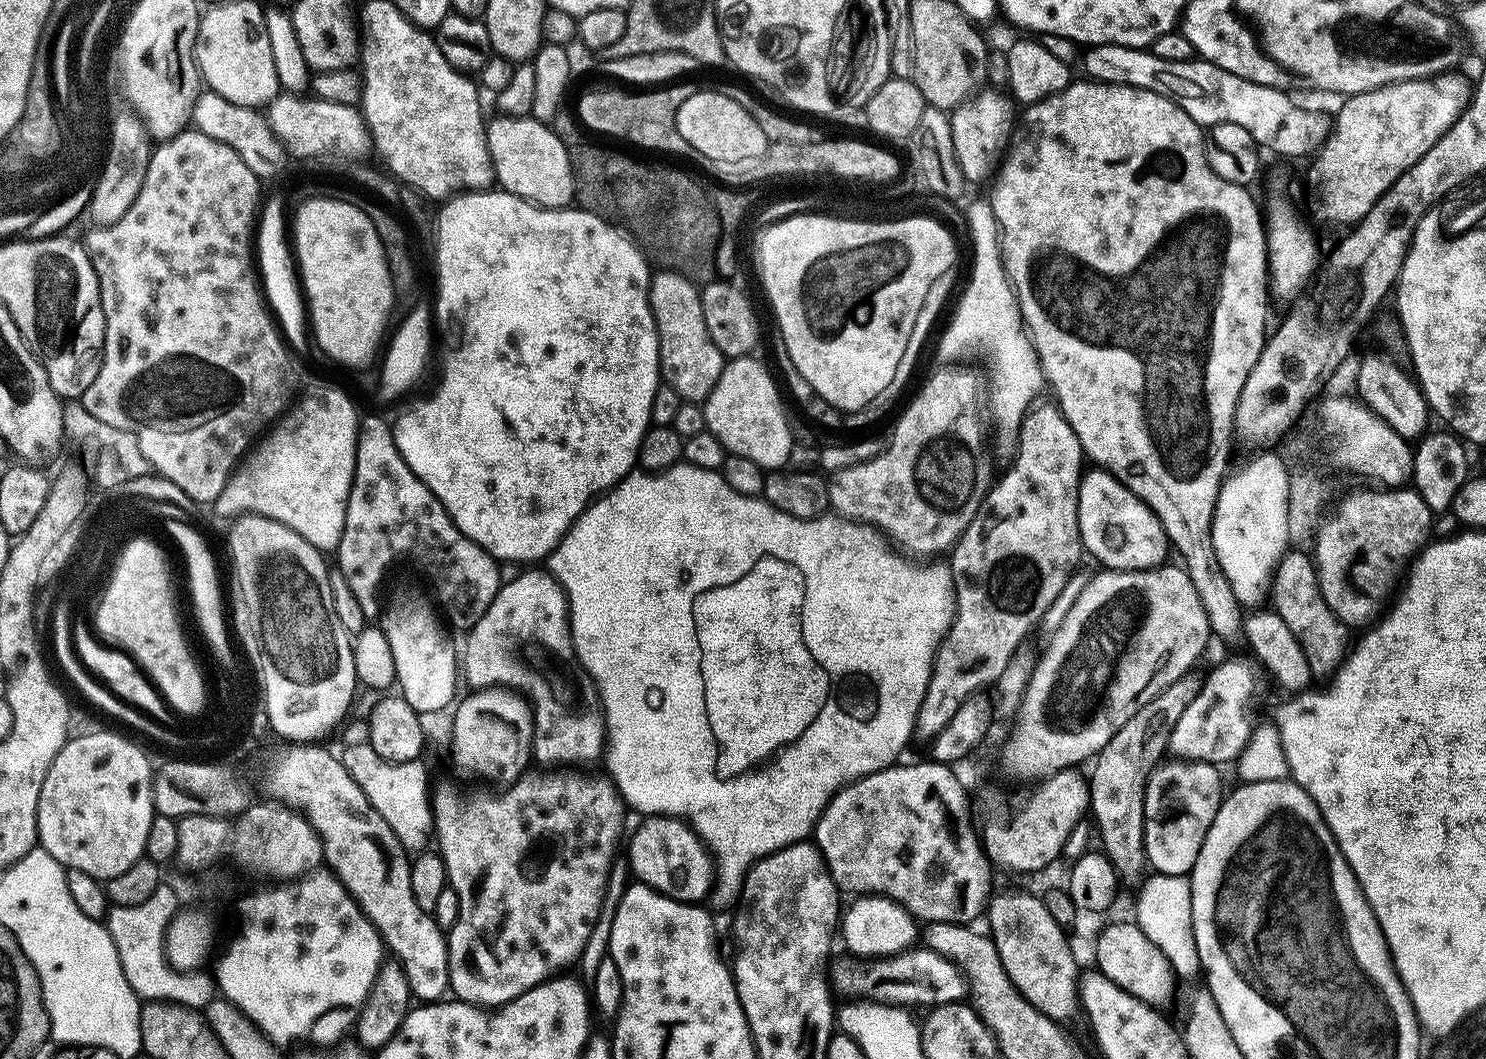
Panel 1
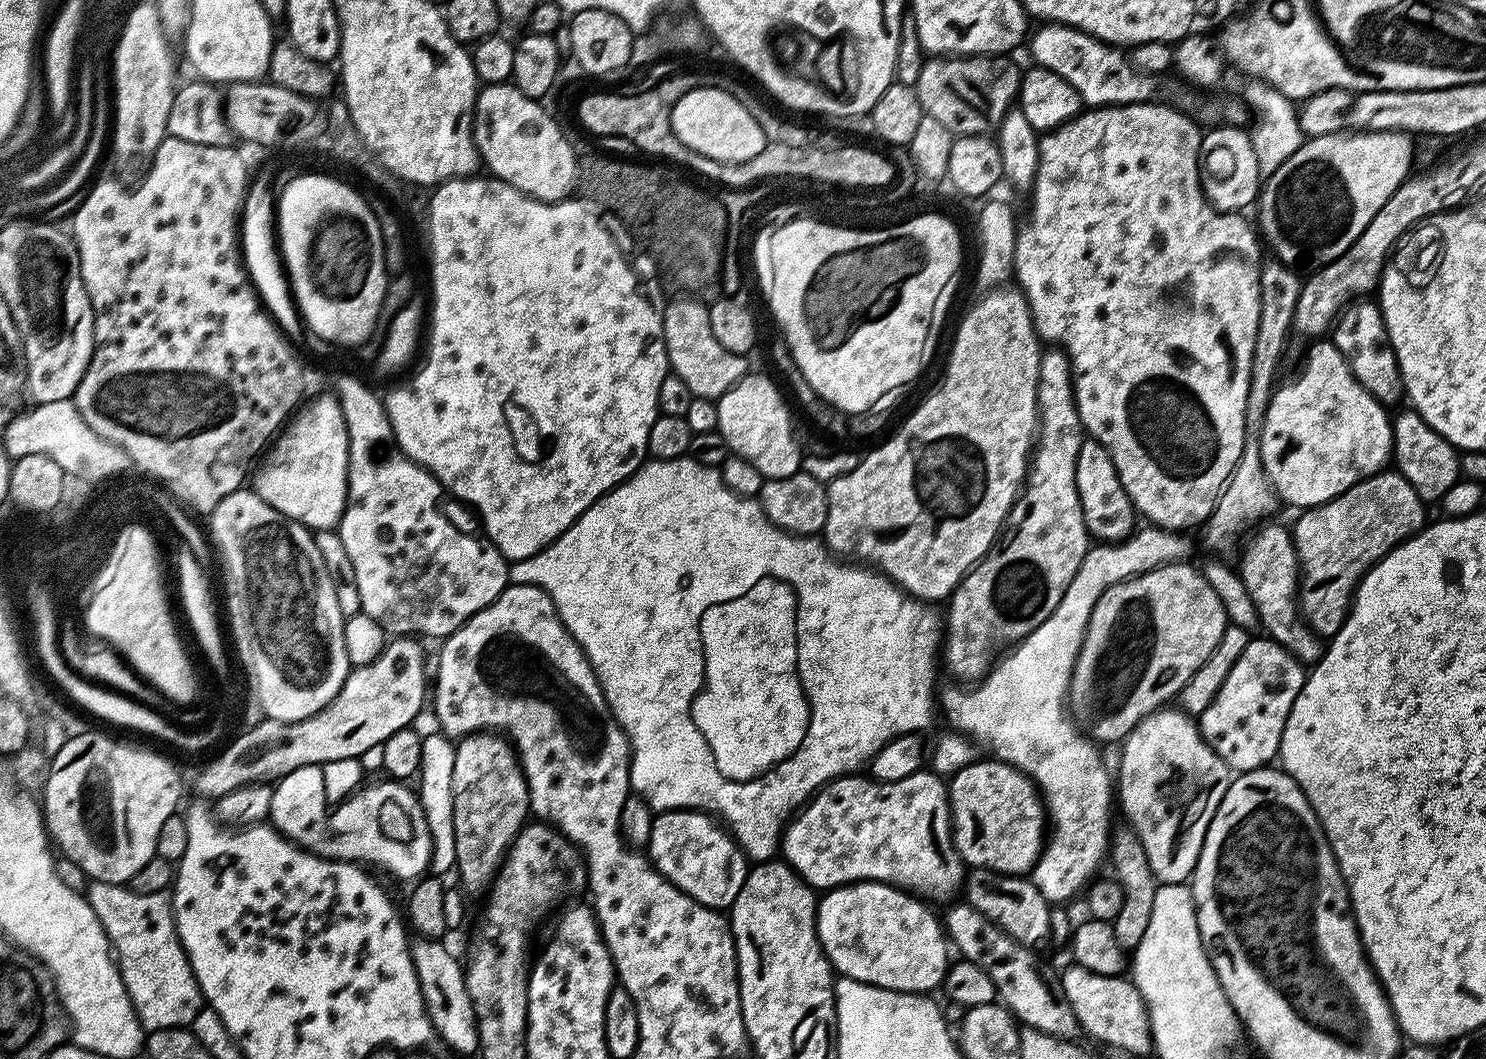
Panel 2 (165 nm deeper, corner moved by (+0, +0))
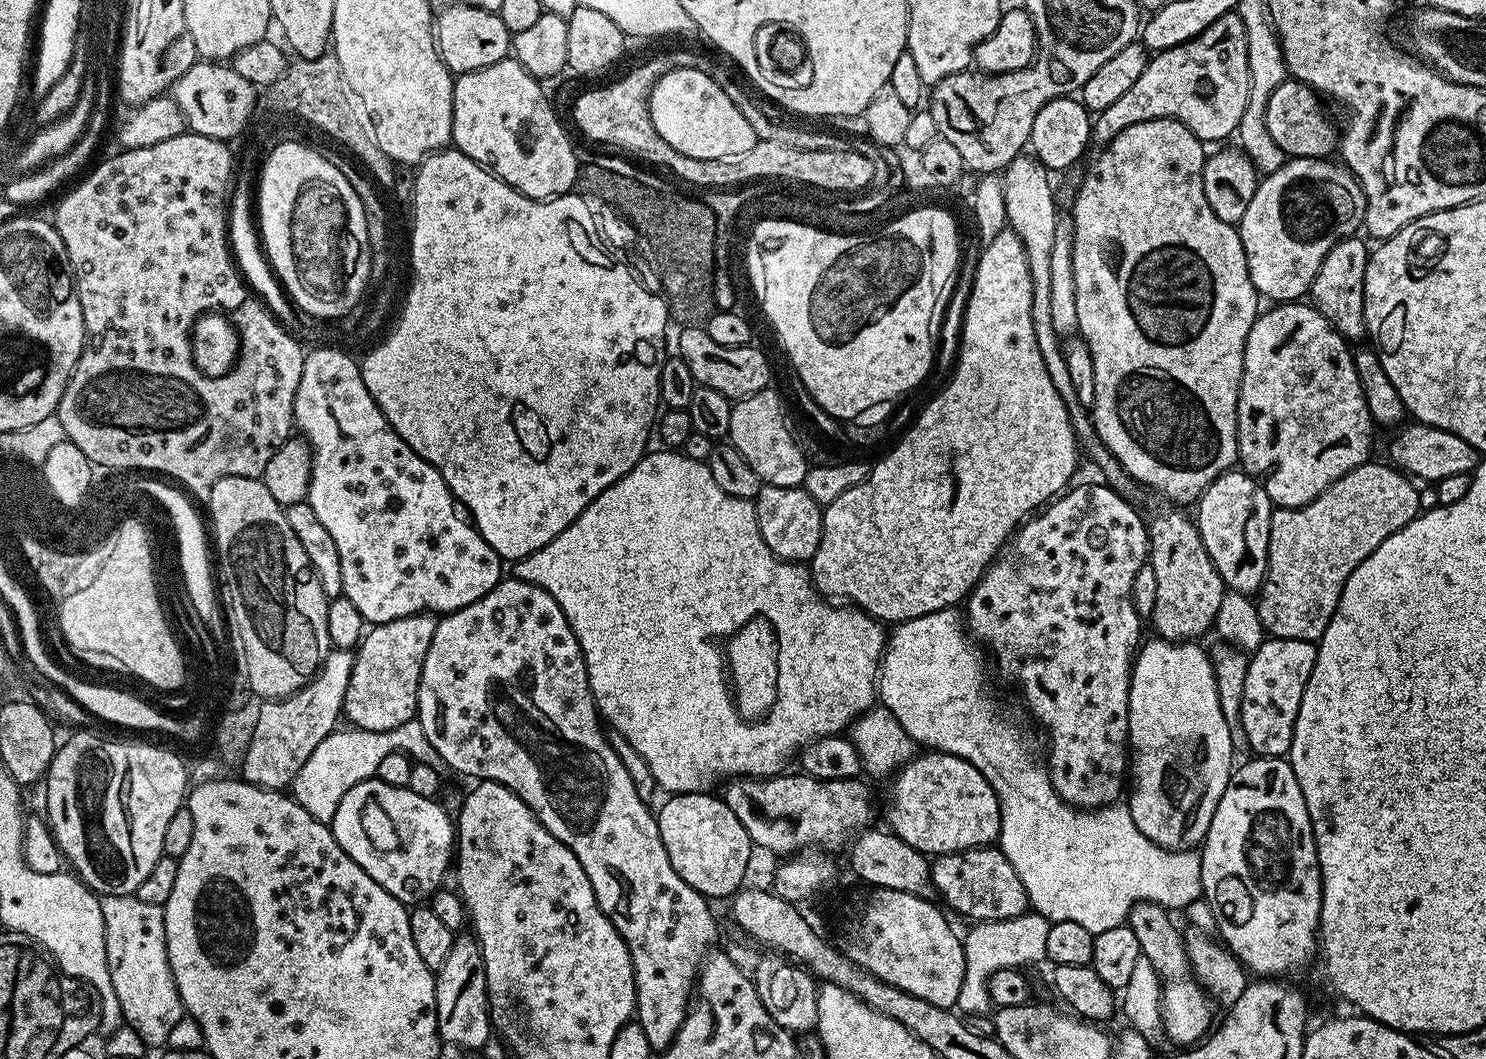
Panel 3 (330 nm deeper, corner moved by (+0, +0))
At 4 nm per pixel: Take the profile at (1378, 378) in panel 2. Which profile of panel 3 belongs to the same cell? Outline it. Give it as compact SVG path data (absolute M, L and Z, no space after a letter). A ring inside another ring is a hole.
M1359 235L1350 236L1347 240L1339 240L1326 254L1324 261L1318 266L1318 274L1310 289L1311 303L1330 322L1330 326L1345 341L1363 341L1366 336L1364 327L1364 283L1366 282L1366 266L1370 255L1369 245L1360 241Z

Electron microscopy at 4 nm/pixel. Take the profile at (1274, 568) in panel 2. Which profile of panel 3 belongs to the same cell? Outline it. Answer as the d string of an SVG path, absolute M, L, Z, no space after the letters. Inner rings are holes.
M1243 470L1223 472L1200 495L1194 511L1194 523L1206 546L1206 554L1210 554L1224 579L1225 589L1241 592L1243 596L1259 593L1268 569L1270 518L1274 511L1273 502L1260 481Z

